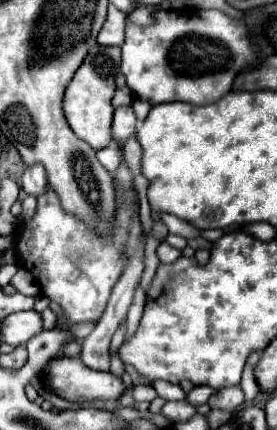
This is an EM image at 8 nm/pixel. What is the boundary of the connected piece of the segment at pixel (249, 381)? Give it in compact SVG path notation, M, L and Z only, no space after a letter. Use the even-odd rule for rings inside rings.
M253 353L251 357L249 357L249 361L247 361L247 365L245 365L245 369L243 369L243 377L241 377L241 389L245 391L245 399L247 401L253 401L259 393L261 393L261 389L259 389L259 383L257 383L257 379L255 379L255 365L257 365L257 361L259 361L259 353Z

